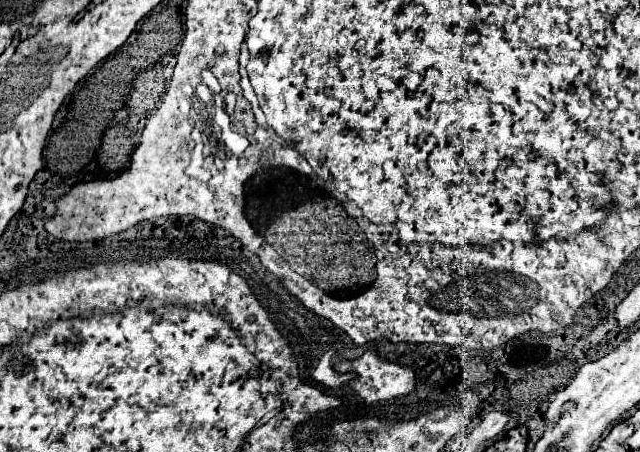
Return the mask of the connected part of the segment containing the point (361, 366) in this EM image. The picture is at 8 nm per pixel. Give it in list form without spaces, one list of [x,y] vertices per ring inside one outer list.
[[[367,350],[359,360],[343,360],[336,364],[340,373],[355,372],[359,374],[351,388],[367,402],[393,400],[397,396],[409,394],[415,388],[415,372],[397,362],[387,362],[375,354],[375,350]]]

